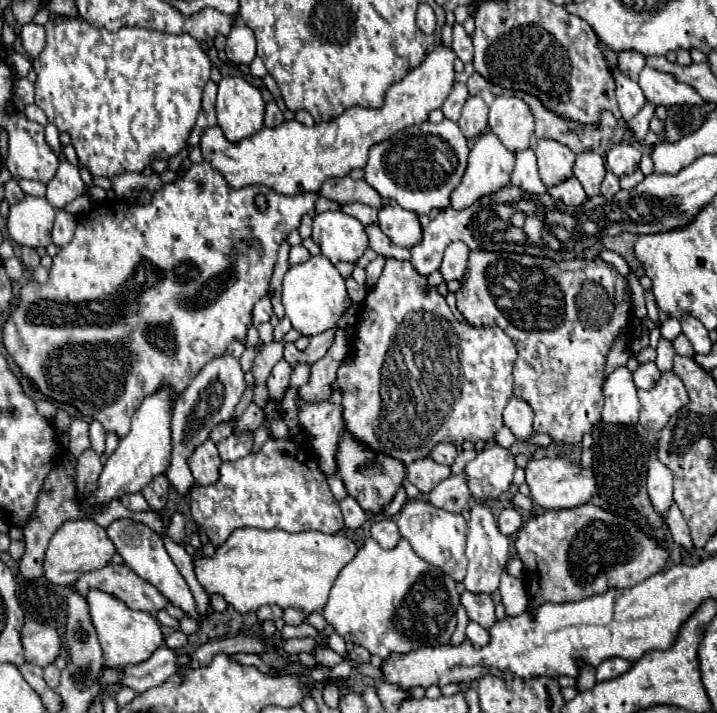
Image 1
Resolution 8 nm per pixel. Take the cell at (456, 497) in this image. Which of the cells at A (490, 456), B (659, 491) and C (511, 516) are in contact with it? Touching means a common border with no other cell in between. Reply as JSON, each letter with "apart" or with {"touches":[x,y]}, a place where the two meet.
{"A":{"touches":[468,486]},"B":"apart","C":"apart"}

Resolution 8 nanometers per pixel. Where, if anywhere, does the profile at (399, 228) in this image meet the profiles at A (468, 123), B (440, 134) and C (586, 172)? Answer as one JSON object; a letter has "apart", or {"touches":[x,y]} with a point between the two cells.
{"A":"apart","B":{"touches":[404,208]},"C":"apart"}

